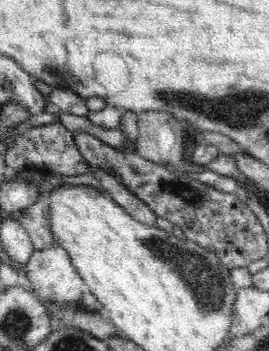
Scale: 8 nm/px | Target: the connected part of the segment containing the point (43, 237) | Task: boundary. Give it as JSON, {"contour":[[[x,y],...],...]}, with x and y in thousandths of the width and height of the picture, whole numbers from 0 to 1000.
{"contour":[[[149,558],[138,581],[123,581],[108,593],[89,595],[82,601],[86,615],[71,624],[74,638],[93,650],[115,681],[126,712],[160,712],[160,707],[190,707],[197,701],[201,672],[190,661],[190,641],[182,641],[182,607],[167,610],[167,598],[175,598],[175,564]]]}

